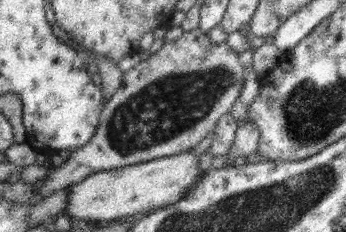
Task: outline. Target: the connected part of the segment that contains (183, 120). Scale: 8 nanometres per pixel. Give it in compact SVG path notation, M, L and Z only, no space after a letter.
M199 27L185 31L175 41L165 39L158 52L123 72L123 82L118 91L103 105L94 136L86 146L73 151L65 164L49 171L46 181L36 186L36 197L48 197L98 171L126 168L128 165L193 151L204 138L213 135L218 119L230 112L232 104L240 97L243 83L244 68L239 54L226 42L215 44Z

